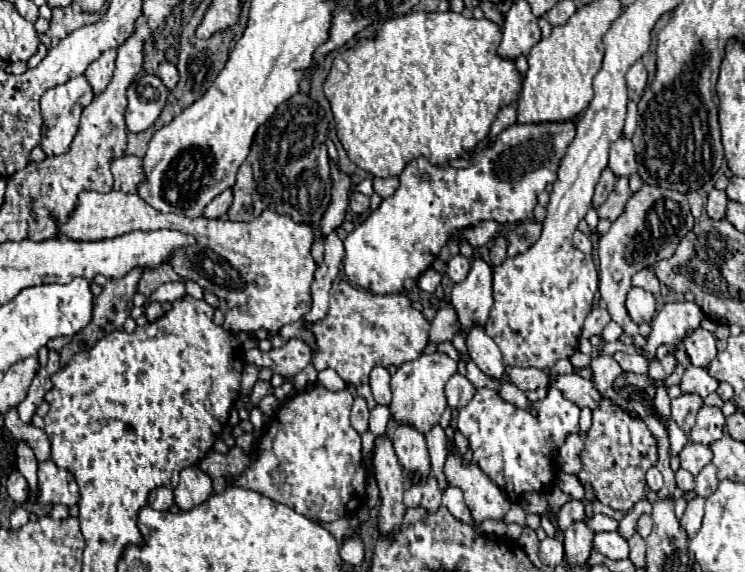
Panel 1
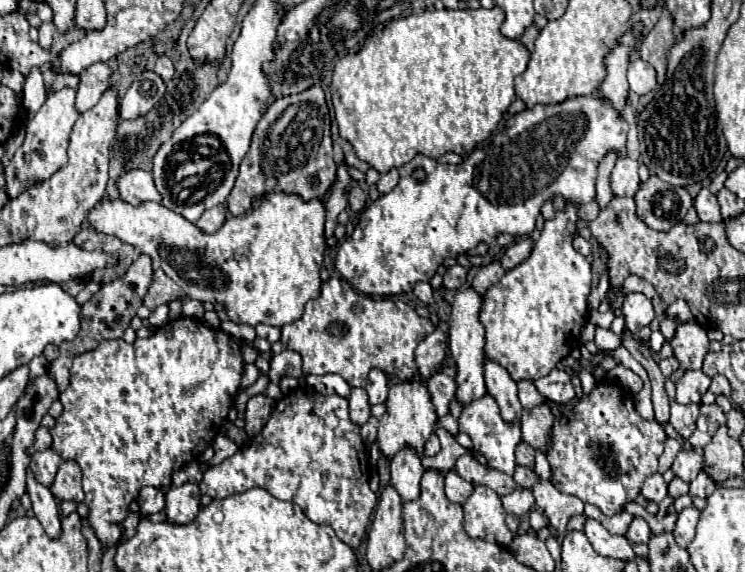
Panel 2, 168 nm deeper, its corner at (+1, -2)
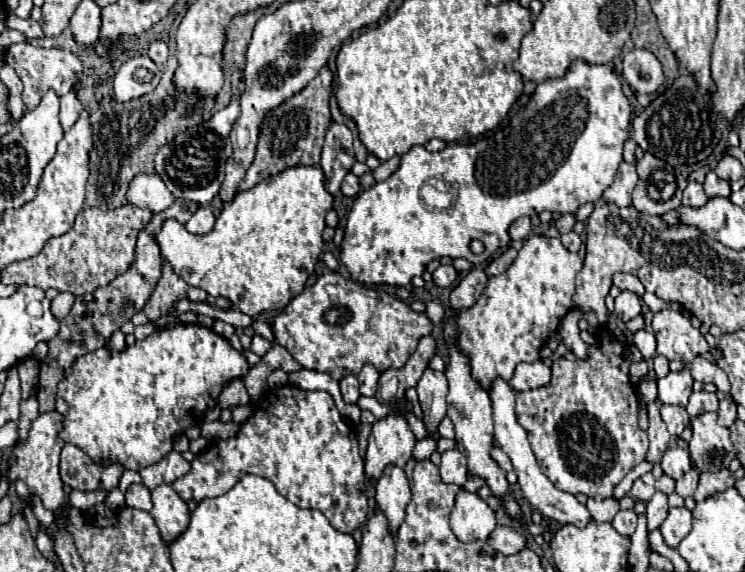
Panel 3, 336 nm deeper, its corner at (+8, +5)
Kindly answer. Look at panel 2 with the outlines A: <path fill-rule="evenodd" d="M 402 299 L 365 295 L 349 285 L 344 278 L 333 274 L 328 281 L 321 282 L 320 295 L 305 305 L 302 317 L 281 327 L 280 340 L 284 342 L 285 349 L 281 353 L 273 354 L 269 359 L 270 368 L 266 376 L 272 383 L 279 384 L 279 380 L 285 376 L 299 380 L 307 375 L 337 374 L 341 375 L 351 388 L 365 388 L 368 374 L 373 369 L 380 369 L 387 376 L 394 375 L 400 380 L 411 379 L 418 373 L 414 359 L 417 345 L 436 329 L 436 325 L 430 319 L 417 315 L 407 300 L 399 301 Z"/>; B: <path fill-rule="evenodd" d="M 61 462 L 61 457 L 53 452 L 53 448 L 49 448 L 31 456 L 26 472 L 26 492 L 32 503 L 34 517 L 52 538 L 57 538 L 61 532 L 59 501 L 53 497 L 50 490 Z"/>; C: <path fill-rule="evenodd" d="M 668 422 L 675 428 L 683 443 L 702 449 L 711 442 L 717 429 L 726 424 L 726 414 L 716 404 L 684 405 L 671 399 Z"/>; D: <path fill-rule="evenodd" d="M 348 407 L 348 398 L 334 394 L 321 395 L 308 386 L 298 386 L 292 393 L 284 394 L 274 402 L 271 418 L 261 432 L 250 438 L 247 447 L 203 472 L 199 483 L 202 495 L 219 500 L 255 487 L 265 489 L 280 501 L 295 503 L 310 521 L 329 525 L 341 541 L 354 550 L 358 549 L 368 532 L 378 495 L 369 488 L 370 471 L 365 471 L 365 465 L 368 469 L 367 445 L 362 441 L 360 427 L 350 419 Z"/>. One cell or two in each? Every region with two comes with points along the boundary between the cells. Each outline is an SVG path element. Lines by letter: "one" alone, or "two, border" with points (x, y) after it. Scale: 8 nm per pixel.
A: two, border (285, 348), (291, 348), (300, 355), (301, 371), (304, 375)
B: two, border (30, 467), (34, 476), (49, 486)
C: two, border (700, 404), (695, 427), (688, 437), (687, 443)
D: one

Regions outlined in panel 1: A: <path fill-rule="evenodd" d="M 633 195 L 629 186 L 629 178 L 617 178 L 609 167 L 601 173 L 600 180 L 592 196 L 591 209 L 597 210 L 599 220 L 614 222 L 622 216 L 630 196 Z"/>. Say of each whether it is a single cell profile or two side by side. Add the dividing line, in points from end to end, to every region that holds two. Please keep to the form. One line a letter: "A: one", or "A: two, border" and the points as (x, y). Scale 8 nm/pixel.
A: two, border (616, 177), (612, 189), (597, 209)

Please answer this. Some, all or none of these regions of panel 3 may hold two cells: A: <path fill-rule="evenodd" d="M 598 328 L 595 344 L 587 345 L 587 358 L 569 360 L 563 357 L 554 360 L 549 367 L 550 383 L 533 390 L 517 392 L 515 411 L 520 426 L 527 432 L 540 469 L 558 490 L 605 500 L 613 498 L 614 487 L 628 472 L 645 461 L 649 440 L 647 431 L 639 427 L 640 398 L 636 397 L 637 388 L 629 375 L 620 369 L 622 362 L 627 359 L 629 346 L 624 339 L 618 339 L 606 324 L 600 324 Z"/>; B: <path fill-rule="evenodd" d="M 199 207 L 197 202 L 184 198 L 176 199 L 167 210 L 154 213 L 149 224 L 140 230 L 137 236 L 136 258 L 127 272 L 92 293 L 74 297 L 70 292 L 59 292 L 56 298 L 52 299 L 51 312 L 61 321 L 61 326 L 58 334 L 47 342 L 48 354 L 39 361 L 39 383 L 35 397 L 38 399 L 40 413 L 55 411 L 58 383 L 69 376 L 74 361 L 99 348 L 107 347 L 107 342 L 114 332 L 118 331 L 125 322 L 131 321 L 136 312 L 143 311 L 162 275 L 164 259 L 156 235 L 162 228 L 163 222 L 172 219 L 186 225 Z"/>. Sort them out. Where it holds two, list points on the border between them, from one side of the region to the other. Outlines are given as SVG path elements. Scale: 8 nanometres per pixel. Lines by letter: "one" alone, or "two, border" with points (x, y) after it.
A: one
B: two, border (75, 297), (69, 311), (61, 321)

